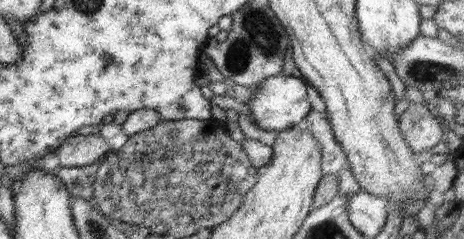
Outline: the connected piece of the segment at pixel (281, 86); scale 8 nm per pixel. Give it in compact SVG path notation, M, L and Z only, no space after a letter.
M280 74L268 78L253 91L254 97L247 104L253 114L253 123L266 131L283 131L298 126L311 111L311 102L307 98L307 84L299 77Z

